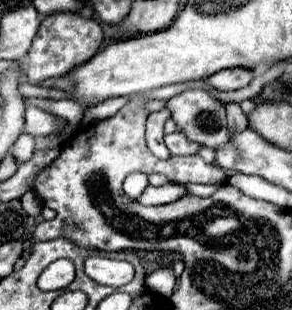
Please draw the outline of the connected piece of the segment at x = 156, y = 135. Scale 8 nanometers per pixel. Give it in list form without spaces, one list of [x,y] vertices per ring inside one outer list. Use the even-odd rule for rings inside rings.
[[[162,109],[158,113],[152,113],[146,123],[146,145],[158,159],[168,159],[170,153],[162,143],[164,137],[164,123],[170,119],[170,111]]]

